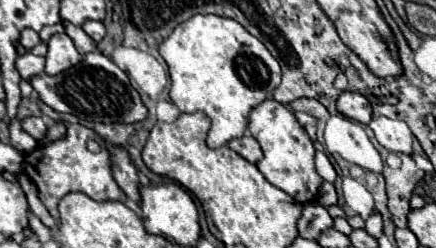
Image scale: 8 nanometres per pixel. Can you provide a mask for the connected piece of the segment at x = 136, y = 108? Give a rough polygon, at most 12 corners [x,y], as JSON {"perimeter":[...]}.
{"perimeter":[[100,52],[32,88],[56,112],[134,124],[148,116]]}

